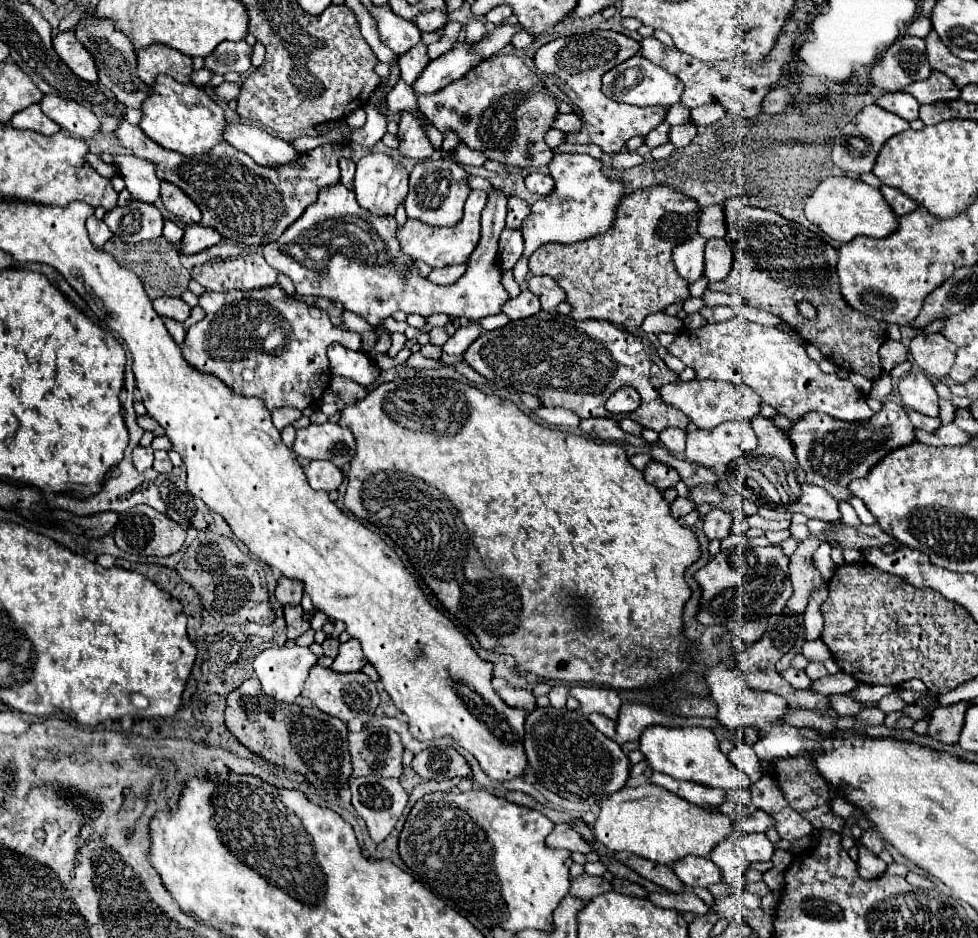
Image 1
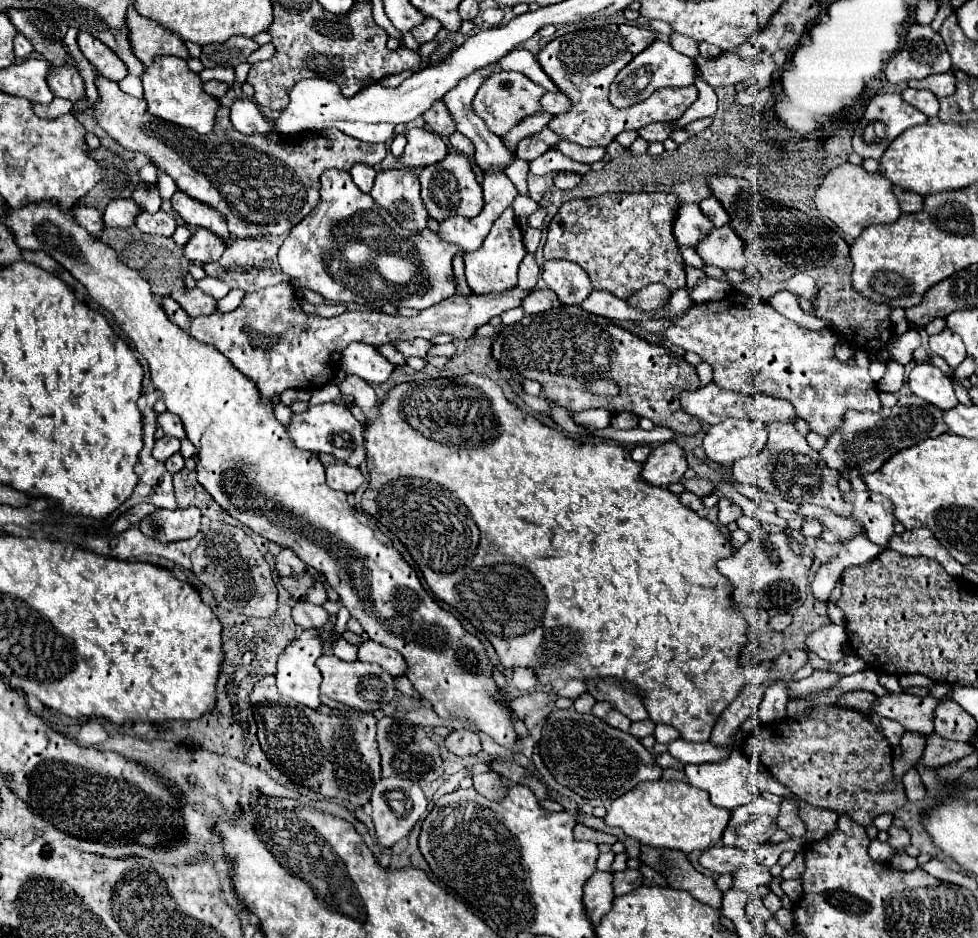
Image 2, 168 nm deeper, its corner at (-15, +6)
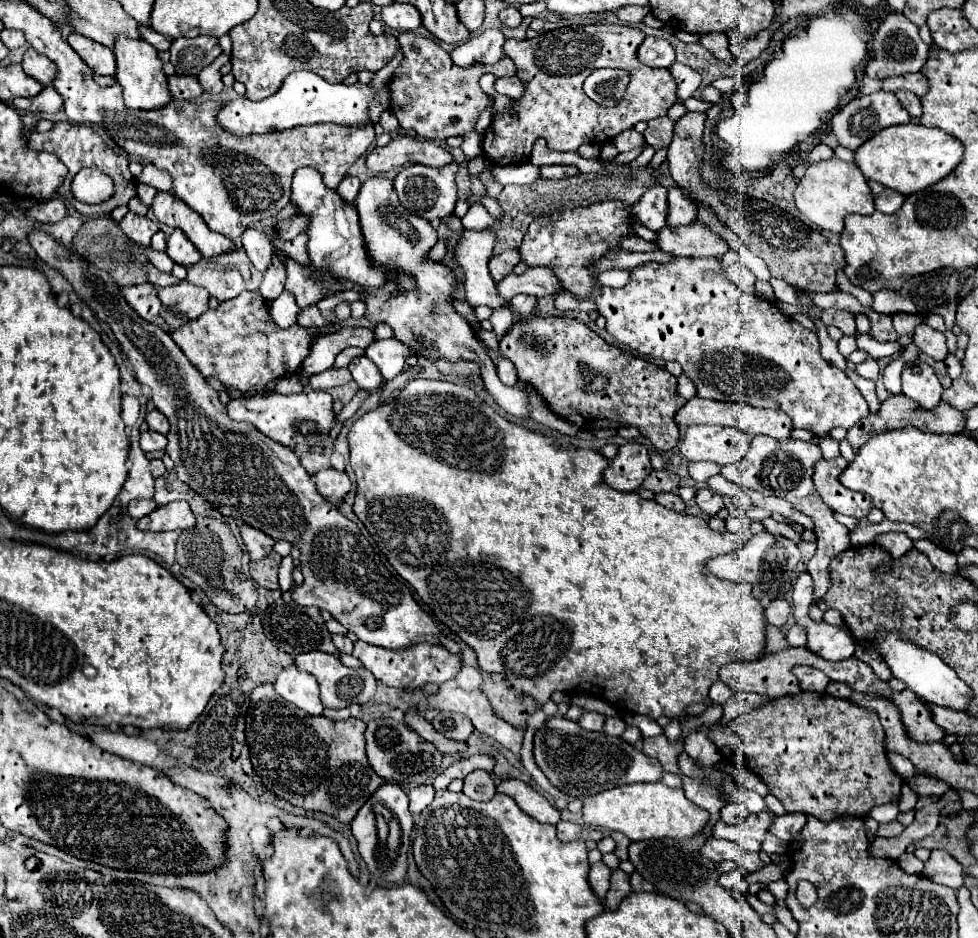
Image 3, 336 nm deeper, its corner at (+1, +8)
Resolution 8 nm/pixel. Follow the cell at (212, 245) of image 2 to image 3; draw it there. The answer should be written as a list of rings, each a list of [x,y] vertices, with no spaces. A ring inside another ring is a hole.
[[[174,229],[174,233],[168,237],[168,247],[166,247],[166,253],[182,267],[190,267],[194,265],[196,261],[202,259],[200,251],[194,247],[194,243],[180,231],[180,229]]]

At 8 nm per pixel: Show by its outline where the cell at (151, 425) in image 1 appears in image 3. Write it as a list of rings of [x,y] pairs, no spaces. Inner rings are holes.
[[[154,409],[154,411],[146,413],[146,423],[148,423],[148,427],[150,427],[152,431],[162,433],[162,435],[168,435],[170,423],[168,423],[168,419],[166,419],[158,409]]]

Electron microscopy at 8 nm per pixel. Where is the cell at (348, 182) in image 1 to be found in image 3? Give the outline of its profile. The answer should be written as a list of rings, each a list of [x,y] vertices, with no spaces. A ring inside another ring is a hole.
[[[346,175],[346,177],[340,181],[340,185],[336,187],[336,191],[340,193],[340,197],[342,197],[344,201],[350,201],[350,203],[356,199],[358,189],[360,189],[360,179],[358,179],[358,177],[352,177],[352,175]]]

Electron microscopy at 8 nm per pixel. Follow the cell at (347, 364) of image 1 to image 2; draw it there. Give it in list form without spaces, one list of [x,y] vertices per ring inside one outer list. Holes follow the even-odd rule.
[[[364,343],[348,345],[348,349],[344,349],[342,353],[340,367],[348,375],[358,375],[368,383],[384,383],[394,371],[394,365],[388,359],[384,359],[374,347]]]

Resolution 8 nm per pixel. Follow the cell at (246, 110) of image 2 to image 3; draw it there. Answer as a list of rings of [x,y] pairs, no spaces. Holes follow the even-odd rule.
[[[222,53],[212,65],[208,65],[206,69],[202,69],[200,73],[198,73],[198,81],[200,81],[200,85],[204,87],[204,91],[206,93],[210,93],[210,95],[216,95],[216,93],[220,93],[222,89],[224,89],[224,85],[222,85],[222,81],[220,81],[220,67],[224,65],[224,63],[228,63],[230,61],[230,57],[226,57],[226,53]]]

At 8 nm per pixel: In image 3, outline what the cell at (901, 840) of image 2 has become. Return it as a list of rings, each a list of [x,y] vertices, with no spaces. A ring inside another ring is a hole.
[[[892,821],[892,823],[880,825],[878,831],[876,831],[876,835],[878,837],[898,837],[902,831],[904,831],[904,827],[898,821]]]

